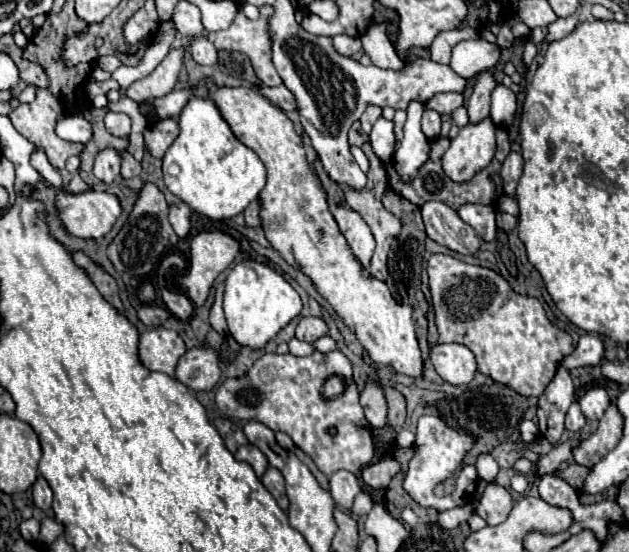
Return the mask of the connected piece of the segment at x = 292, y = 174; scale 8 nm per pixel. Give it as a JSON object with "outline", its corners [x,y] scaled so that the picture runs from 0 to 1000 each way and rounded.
{"outline":[[[331,147],[331,165],[334,165],[334,179],[347,190],[353,212],[362,219],[372,245],[388,263],[404,270],[410,277],[410,284],[417,288],[417,295],[423,299],[426,324],[423,324],[420,342],[410,353],[410,364],[413,364],[417,418],[420,418],[423,433],[429,437],[429,444],[461,480],[471,476],[471,484],[496,505],[502,527],[531,556],[531,563],[547,582],[547,589],[553,596],[560,596],[569,621],[576,625],[576,632],[585,639],[585,647],[595,658],[617,661],[626,672],[652,679],[652,683],[671,679],[671,647],[668,647],[668,632],[665,632],[665,618],[661,618],[661,603],[658,603],[655,556],[652,553],[633,553],[630,542],[623,538],[617,516],[610,509],[585,498],[582,487],[572,480],[572,473],[563,466],[556,444],[550,440],[550,429],[537,415],[537,404],[531,400],[531,393],[521,379],[518,346],[515,346],[515,339],[509,335],[509,324],[502,321],[502,313],[493,306],[493,299],[486,292],[480,252],[467,237],[464,219],[452,208],[448,197],[436,194],[423,176],[410,172],[410,165],[401,161],[401,158],[362,161],[362,158],[343,158],[337,147]]]}

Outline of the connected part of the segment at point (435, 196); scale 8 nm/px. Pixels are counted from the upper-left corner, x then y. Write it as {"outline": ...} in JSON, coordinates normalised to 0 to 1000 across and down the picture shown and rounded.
{"outline":[[[795,230],[792,237],[789,237],[789,259],[792,259],[792,270],[789,270],[789,281],[785,281],[785,288],[779,292],[779,299],[776,303],[769,303],[766,310],[760,310],[747,328],[738,328],[738,332],[725,332],[725,328],[719,328],[709,313],[706,313],[706,306],[703,306],[703,281],[706,281],[706,274],[715,266],[715,252],[709,248],[700,248],[700,252],[690,252],[687,255],[687,274],[684,274],[684,288],[677,292],[677,299],[671,303],[671,310],[665,310],[665,317],[658,321],[658,332],[639,332],[639,324],[633,324],[633,313],[626,310],[626,303],[623,299],[617,299],[614,306],[617,306],[617,324],[620,324],[620,339],[633,350],[633,353],[639,353],[642,361],[649,361],[652,368],[658,368],[658,371],[665,371],[665,375],[671,375],[674,368],[680,368],[680,364],[703,364],[703,368],[709,368],[712,375],[719,375],[719,379],[728,379],[728,375],[734,375],[738,368],[766,368],[766,371],[782,371],[795,353],[798,353],[798,324],[795,324],[795,303],[798,303],[798,295],[801,295],[801,288],[808,284],[808,277],[811,277],[811,255],[808,255],[808,241]]]}

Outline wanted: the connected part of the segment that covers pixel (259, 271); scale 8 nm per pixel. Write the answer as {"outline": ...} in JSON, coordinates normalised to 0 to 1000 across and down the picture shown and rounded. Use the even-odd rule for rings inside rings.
{"outline":[[[391,469],[372,480],[356,516],[356,567],[362,578],[362,596],[382,625],[394,625],[401,632],[420,629],[480,563],[480,545],[471,524],[442,491],[410,473]]]}

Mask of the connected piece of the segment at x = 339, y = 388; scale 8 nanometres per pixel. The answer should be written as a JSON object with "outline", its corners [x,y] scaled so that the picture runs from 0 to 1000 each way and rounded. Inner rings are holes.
{"outline":[[[537,679],[525,683],[525,687],[515,694],[515,719],[521,719],[521,723],[541,716],[544,708],[547,708],[547,687],[537,683]]]}

